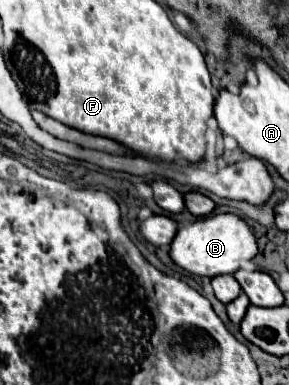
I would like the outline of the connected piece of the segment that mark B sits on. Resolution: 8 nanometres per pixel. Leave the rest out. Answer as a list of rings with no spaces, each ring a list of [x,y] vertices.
[[[214,214],[194,224],[182,226],[172,240],[172,260],[198,276],[214,278],[218,274],[234,274],[242,260],[252,260],[258,254],[258,242],[252,228],[236,214]]]

